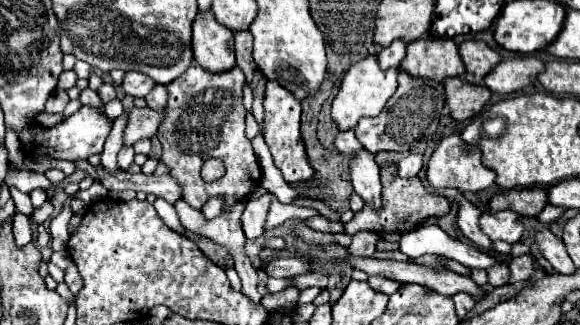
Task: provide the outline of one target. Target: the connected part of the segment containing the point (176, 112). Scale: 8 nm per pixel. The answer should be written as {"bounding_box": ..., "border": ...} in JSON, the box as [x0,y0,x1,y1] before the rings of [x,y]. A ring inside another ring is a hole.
{"bounding_box":[158,64,260,212],"border":[[[192,64],[188,72],[166,86],[168,104],[164,108],[164,122],[158,126],[158,140],[162,144],[162,162],[170,166],[170,174],[182,186],[182,198],[192,208],[202,208],[204,202],[212,196],[226,196],[224,212],[236,200],[242,200],[250,190],[260,182],[258,158],[244,136],[244,118],[246,108],[242,106],[242,88],[246,84],[244,72],[234,66],[232,70],[212,74],[206,72],[200,64]],[[208,158],[220,158],[226,166],[226,174],[220,180],[206,184],[200,178],[200,168]]]}

